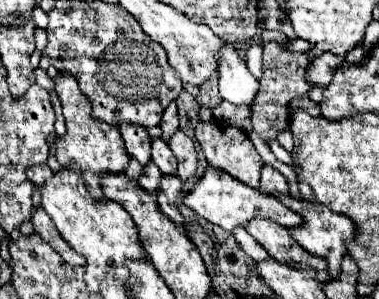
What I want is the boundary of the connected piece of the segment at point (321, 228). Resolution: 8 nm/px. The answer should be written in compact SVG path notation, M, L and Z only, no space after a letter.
M289 194L287 196L279 196L279 200L291 208L293 212L301 214L303 216L303 226L299 228L291 228L289 232L293 234L293 238L307 250L307 252L313 252L315 256L325 256L325 260L329 262L329 272L333 278L341 276L341 262L343 262L343 256L347 256L347 244L355 240L357 236L357 230L355 230L355 222L343 214L337 214L337 212L331 212L329 208L325 208L323 204L315 204L315 202L307 202L307 200L295 200L291 198Z

